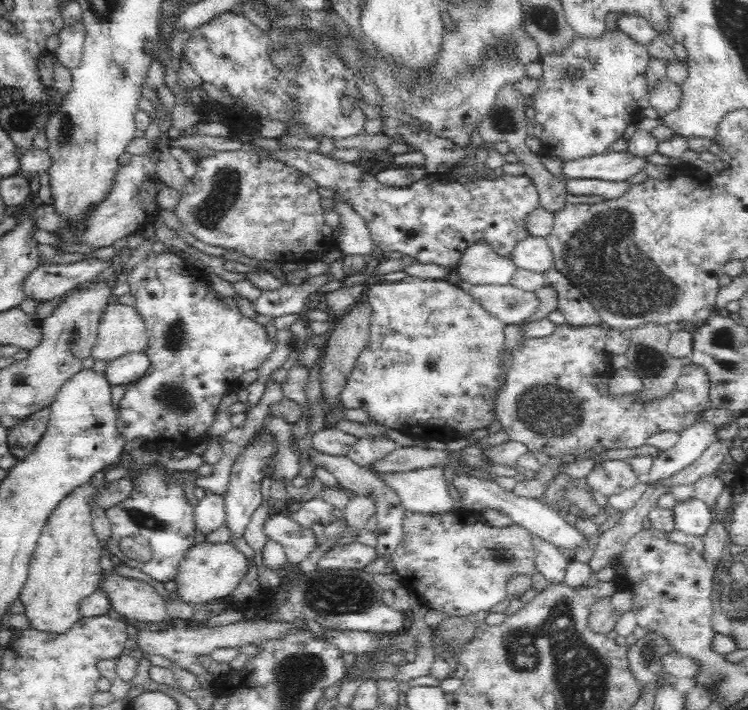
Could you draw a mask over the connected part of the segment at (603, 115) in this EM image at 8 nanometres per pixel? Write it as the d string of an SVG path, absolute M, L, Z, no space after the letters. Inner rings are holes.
M617 29L612 32L604 30L596 38L575 35L568 46L562 50L543 54L539 62L544 69L544 75L539 78L540 86L530 98L534 100L534 110L537 121L533 125L534 134L538 140L542 141L543 149L539 156L550 156L566 160L577 160L583 157L597 156L606 153L609 147L623 138L626 127L639 120L638 102L649 94L648 87L648 56L649 52L645 45L628 36L624 31ZM565 67L579 68L584 78L573 81L571 78L563 76Z

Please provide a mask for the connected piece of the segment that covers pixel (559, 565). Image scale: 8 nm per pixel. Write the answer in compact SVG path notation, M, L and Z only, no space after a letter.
M533 533L528 535L530 535L531 548L535 555L535 568L538 573L544 575L548 583L564 582L568 561L560 554L558 547Z

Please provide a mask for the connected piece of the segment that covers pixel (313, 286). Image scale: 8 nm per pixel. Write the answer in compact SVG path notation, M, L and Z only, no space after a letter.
M330 274L312 275L301 285L284 283L279 289L263 291L262 296L252 302L253 308L257 314L269 316L271 319L286 314L298 315L304 310L308 296L322 288L330 278Z

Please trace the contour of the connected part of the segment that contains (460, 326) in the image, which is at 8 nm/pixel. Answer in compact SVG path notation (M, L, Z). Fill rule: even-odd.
M406 275L406 278L400 281L372 285L366 289L364 297L371 304L372 309L368 344L364 346L364 350L361 350L356 365L350 370L350 374L348 374L348 378L345 379L340 394L336 396L336 401L338 401L342 407L346 409L362 408L376 424L389 427L390 429L397 430L412 438L422 439L423 441L437 439L448 442L457 437L464 436L464 434L470 432L472 428L488 427L495 420L495 396L505 379L507 369L502 365L505 322L498 320L498 318L492 316L487 310L484 310L484 308L474 300L473 296L470 296L465 290L462 290L462 287L450 284L450 282L445 279L426 280Z

